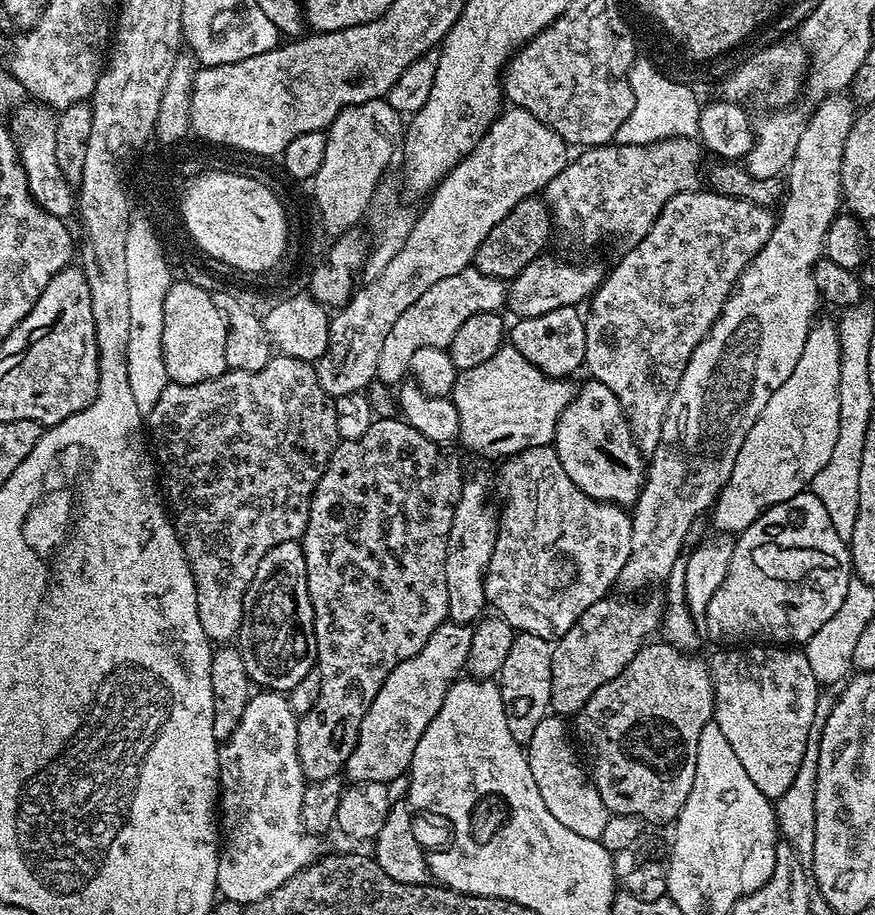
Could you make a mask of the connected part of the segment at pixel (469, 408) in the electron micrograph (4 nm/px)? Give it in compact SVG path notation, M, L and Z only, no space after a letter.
M510 342L500 345L498 354L479 366L470 366L465 372L457 371L452 387L451 402L458 410L460 423L459 443L464 443L480 456L507 458L524 452L527 448L546 448L555 441L558 418L566 406L570 406L574 395L573 381L568 378L547 376L538 366L526 362L522 354Z

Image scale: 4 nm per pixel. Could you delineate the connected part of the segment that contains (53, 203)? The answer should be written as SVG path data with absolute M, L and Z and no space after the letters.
M25 102L15 109L12 118L10 128L20 149L20 161L24 167L26 182L34 202L42 210L46 210L54 216L68 218L71 212L73 215L78 200L74 195L73 185L68 184L66 178L62 178L62 169L59 168L57 158L54 155L56 116L53 109L41 102Z

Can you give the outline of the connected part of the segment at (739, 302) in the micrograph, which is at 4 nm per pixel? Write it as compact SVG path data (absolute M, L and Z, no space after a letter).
M848 94L830 95L815 107L812 116L810 112L807 117L798 150L794 150L794 158L786 169L787 195L782 200L784 213L775 221L766 246L762 246L762 250L758 250L756 257L744 267L744 273L736 283L732 295L724 303L724 311L706 338L698 342L678 382L678 390L674 390L674 398L670 398L658 446L650 453L646 464L644 485L636 503L630 508L630 558L626 558L626 566L622 566L618 581L620 588L622 586L632 591L629 593L639 593L636 592L639 588L644 588L647 584L659 585L667 579L675 560L682 556L681 549L689 539L689 532L697 527L696 519L713 507L727 485L738 450L750 433L750 428L762 414L770 396L793 373L794 366L802 355L808 332L817 319L816 304L819 305L821 299L814 286L814 268L825 255L825 236L836 216L842 212L842 150L857 113L852 112L854 101Z

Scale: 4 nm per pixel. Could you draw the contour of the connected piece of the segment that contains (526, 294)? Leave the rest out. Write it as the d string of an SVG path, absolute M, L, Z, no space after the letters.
M541 254L534 258L534 262L530 262L517 276L512 277L507 287L506 308L513 312L513 317L550 314L550 310L583 305L583 300L585 303L591 297L606 275L605 269L600 269L596 264L588 264L583 268L580 264L571 264L568 260L548 255Z

